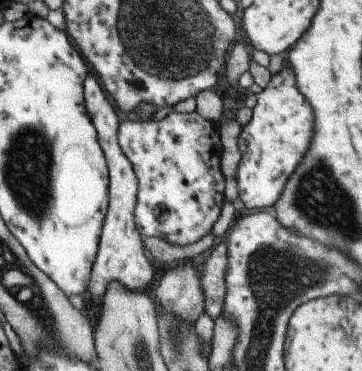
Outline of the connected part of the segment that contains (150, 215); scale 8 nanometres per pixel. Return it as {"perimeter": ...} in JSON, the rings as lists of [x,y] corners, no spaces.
{"perimeter":[[[196,111],[190,113],[169,112],[159,121],[141,122],[137,120],[125,120],[119,123],[117,127],[117,144],[125,158],[129,160],[133,172],[137,178],[137,196],[135,208],[133,209],[133,220],[137,232],[141,238],[160,238],[167,244],[173,246],[185,246],[192,244],[211,232],[213,224],[219,218],[221,205],[224,203],[224,178],[220,170],[220,158],[223,152],[223,146],[220,140],[219,128],[212,121],[201,118]]]}

